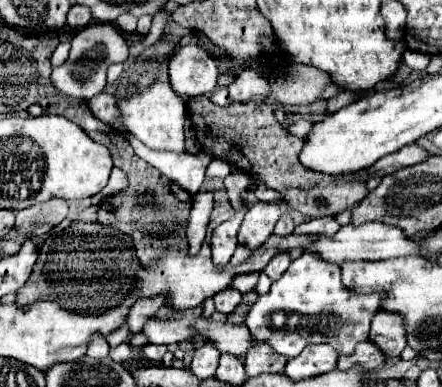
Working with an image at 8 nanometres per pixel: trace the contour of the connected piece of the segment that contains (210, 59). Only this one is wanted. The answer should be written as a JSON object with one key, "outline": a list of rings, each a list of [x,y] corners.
{"outline":[[[179,44],[169,58],[169,82],[181,98],[211,94],[217,76],[216,59],[199,45]]]}

